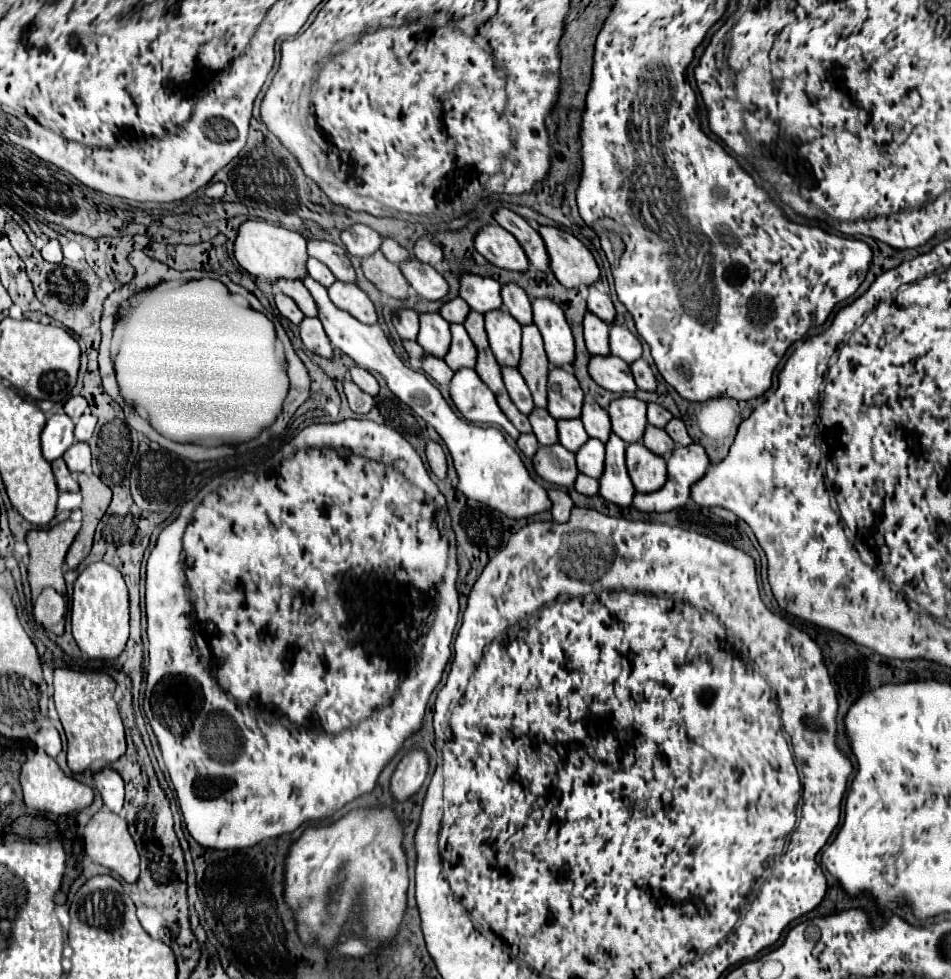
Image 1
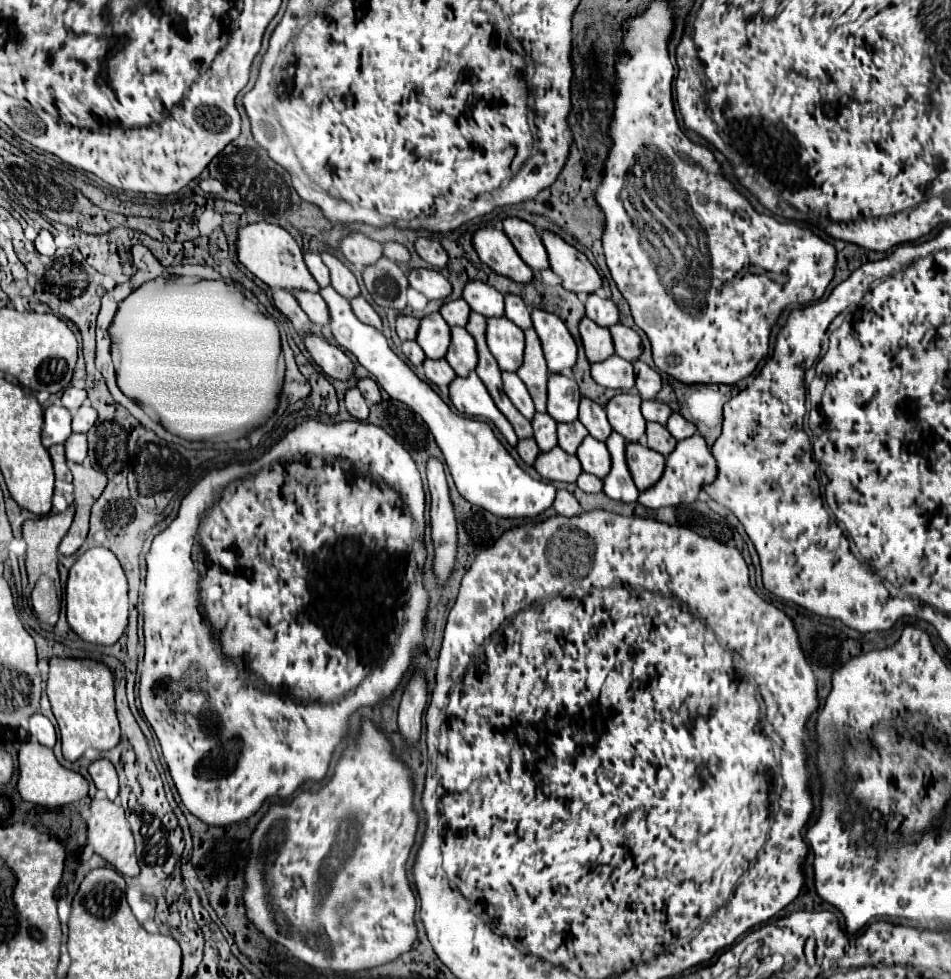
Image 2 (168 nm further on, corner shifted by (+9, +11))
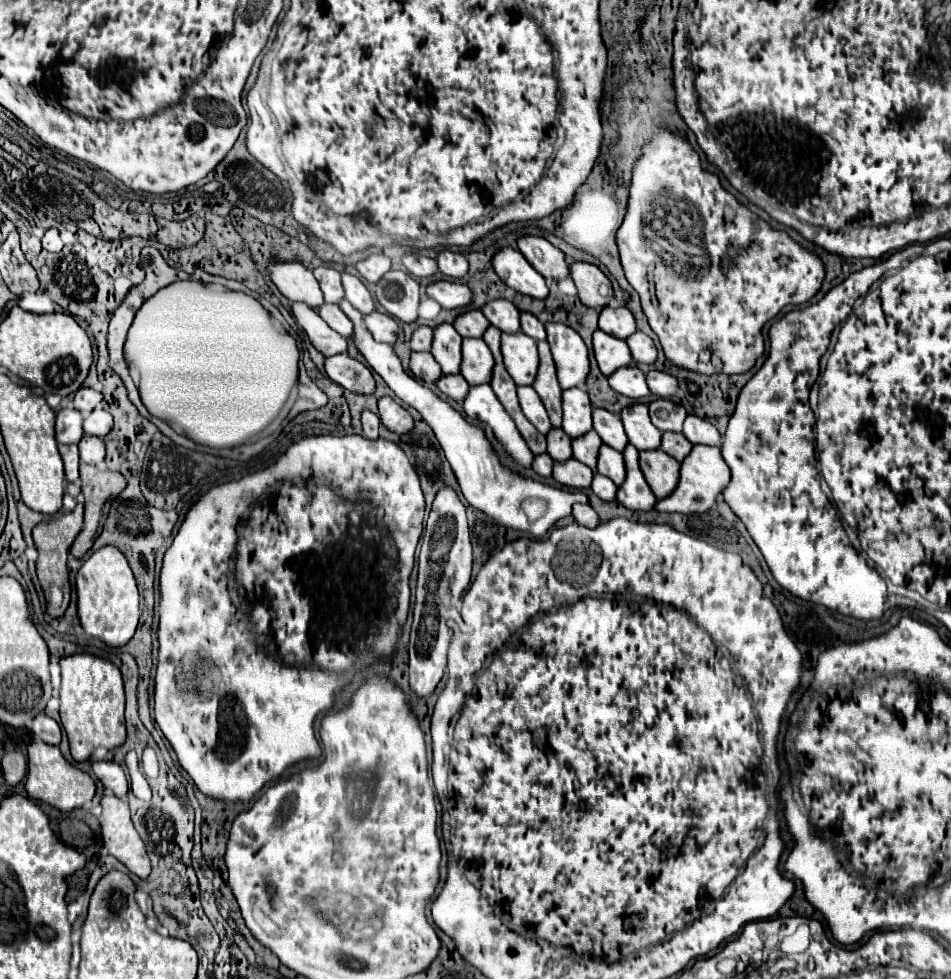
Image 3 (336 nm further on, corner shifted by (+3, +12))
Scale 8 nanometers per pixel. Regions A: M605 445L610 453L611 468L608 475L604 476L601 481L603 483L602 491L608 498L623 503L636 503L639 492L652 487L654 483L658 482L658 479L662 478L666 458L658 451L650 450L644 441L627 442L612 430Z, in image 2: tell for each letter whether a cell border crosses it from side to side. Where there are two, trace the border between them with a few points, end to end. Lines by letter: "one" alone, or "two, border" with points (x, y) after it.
A: two, border (627, 442), (624, 446), (625, 460), (629, 475), (638, 492)

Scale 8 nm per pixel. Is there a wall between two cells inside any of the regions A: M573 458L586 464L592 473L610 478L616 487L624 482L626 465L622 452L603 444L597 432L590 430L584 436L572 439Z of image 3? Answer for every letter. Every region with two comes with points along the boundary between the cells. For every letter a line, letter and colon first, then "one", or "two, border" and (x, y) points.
A: two, border (603, 444), (598, 450), (596, 460), (597, 472)

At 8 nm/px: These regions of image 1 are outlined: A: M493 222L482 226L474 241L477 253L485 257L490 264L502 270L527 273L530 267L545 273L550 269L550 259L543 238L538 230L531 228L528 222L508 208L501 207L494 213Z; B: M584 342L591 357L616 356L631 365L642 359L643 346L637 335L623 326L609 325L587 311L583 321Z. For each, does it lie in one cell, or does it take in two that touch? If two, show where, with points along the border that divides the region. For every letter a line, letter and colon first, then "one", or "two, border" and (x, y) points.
A: two, border (493, 222), (495, 221), (504, 227), (516, 239), (524, 251), (530, 266)
B: two, border (610, 327), (608, 343), (612, 355)

